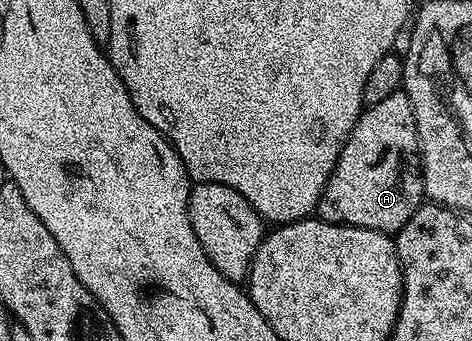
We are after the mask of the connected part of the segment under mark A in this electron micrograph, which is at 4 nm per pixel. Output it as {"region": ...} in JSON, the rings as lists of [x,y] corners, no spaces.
{"region":[[[406,92],[385,96],[381,104],[367,106],[360,114],[319,197],[318,217],[345,226],[398,232],[424,198],[413,104]]]}

